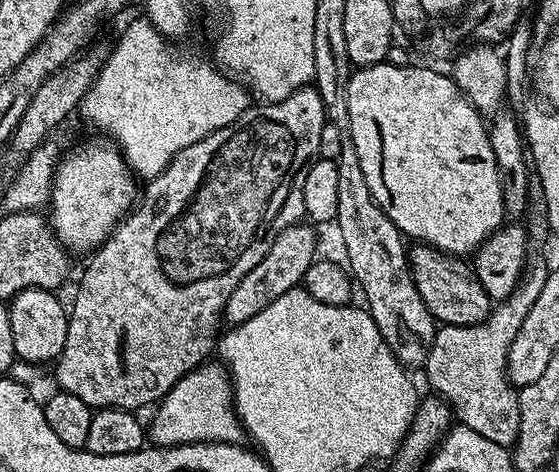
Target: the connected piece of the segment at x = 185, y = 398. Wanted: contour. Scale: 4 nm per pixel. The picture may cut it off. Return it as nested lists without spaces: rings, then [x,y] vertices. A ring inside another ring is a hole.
[[[203,363],[192,369],[186,376],[182,376],[172,386],[172,390],[157,405],[158,413],[154,421],[148,424],[148,436],[155,445],[171,448],[177,444],[192,444],[195,442],[217,442],[219,444],[236,444],[243,439],[244,429],[242,421],[238,419],[234,407],[234,385],[230,382],[230,373],[221,363]]]

